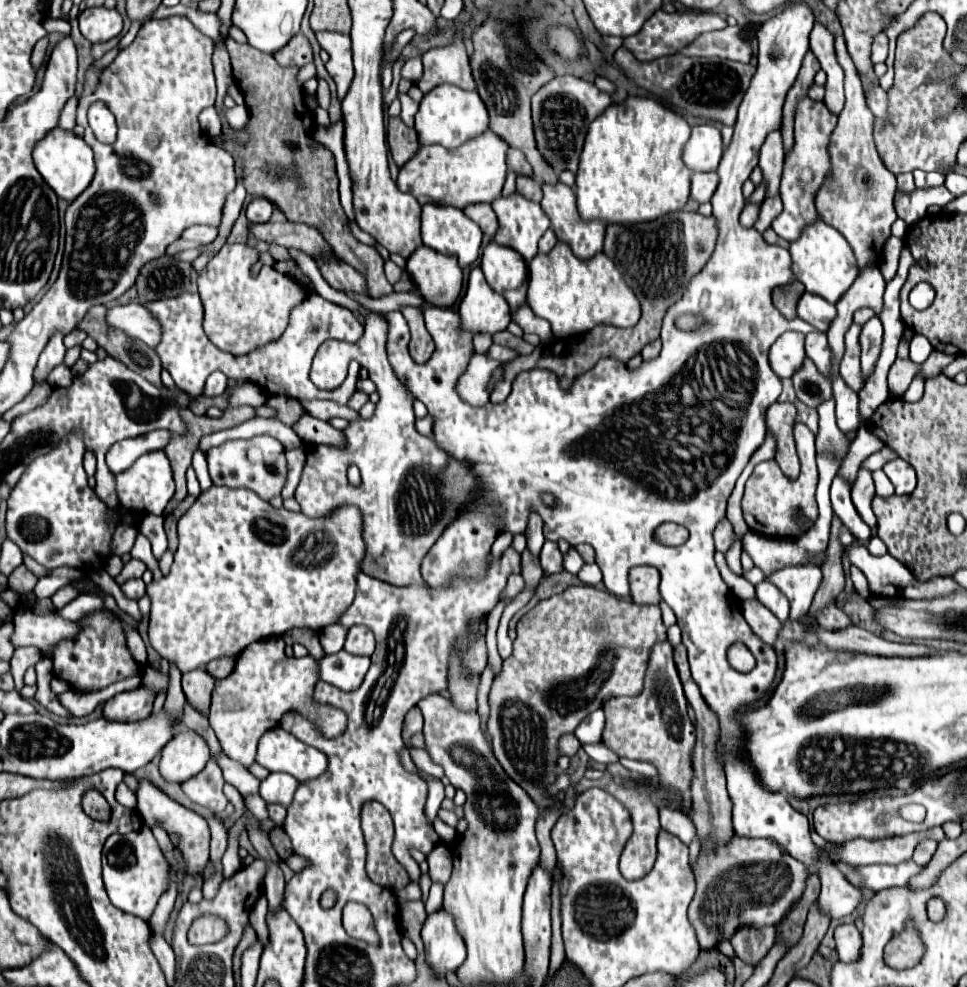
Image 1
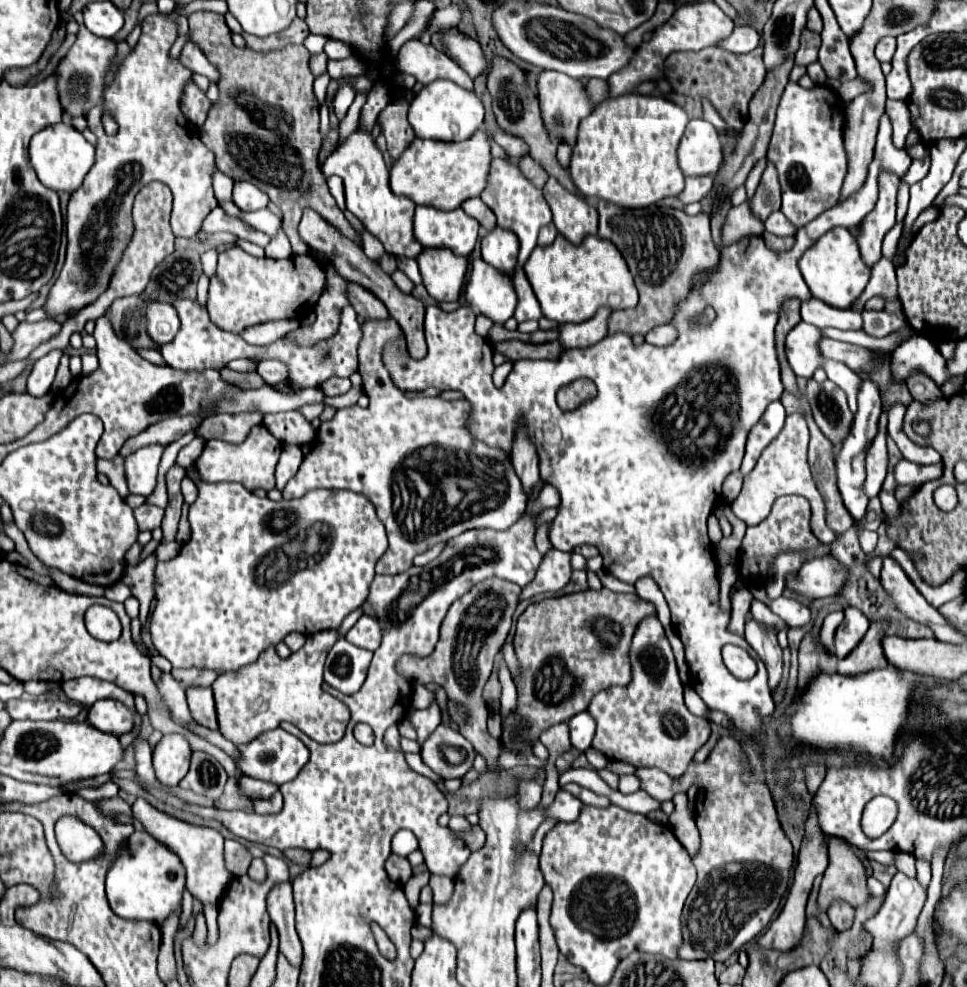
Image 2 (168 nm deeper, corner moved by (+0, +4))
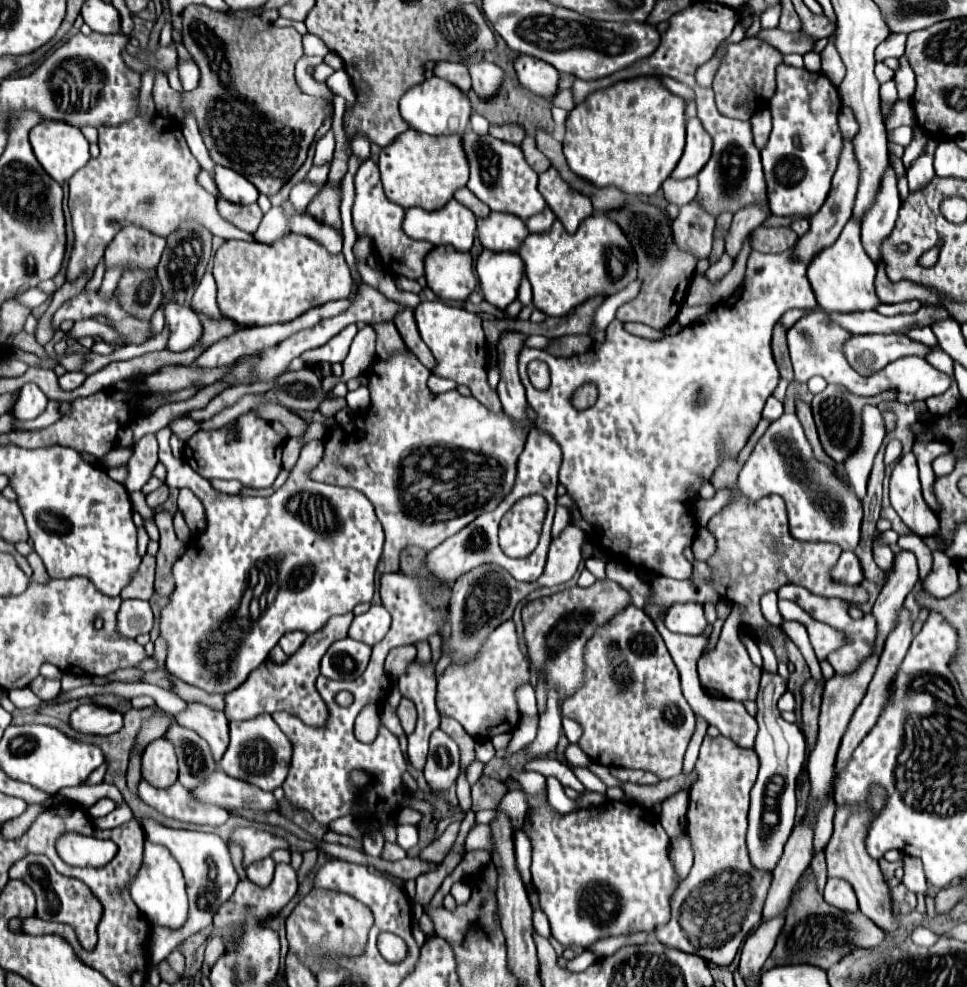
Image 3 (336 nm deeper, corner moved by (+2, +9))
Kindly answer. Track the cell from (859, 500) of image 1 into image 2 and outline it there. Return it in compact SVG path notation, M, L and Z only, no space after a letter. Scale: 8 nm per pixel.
M887 414L881 416L879 434L867 452L867 480L865 480L863 488L865 488L865 494L869 498L879 494L883 480L885 480L885 474L887 474L887 446L885 446L887 434L885 432L887 432Z

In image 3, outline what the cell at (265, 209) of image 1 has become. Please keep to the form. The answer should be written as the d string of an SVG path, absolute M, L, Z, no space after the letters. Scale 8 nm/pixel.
M215 167L215 183L219 187L219 193L223 199L239 205L255 203L259 197L259 191L253 183L249 183L243 175L227 169L227 167Z

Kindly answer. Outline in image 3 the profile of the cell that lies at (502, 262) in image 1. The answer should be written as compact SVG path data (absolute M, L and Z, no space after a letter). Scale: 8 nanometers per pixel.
M489 213L483 219L477 219L479 241L485 249L491 251L511 251L515 253L523 239L529 235L529 229L519 221L519 217L503 217L503 213Z

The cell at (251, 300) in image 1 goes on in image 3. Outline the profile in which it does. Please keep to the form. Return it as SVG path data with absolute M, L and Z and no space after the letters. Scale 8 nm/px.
M295 233L275 245L225 241L215 253L213 277L217 281L217 305L221 313L247 327L293 321L311 307L345 299L353 287L343 253L331 255L319 249L315 241L307 241L307 237Z

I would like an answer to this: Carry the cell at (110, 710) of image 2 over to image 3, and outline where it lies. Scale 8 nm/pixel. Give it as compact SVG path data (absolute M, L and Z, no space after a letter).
M83 703L71 713L71 727L81 733L111 735L123 727L123 713L95 703Z

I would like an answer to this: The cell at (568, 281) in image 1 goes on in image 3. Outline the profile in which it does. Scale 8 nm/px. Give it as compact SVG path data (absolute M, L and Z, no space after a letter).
M607 215L587 217L575 235L569 235L555 221L547 233L531 233L519 247L519 255L533 287L533 305L549 317L567 315L591 297L619 293L637 277L633 249L627 245L623 231Z

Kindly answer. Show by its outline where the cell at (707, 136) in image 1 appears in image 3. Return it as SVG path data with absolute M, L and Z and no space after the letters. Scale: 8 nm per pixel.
M697 117L687 119L687 145L681 161L675 167L673 177L687 179L697 175L703 169L703 165L709 161L711 149L713 149L713 139L703 129L701 121Z

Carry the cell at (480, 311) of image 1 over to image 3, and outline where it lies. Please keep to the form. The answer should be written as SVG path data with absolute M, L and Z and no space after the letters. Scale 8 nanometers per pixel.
M483 251L477 259L477 275L483 299L493 307L505 311L515 301L519 281L523 275L523 261L517 253Z

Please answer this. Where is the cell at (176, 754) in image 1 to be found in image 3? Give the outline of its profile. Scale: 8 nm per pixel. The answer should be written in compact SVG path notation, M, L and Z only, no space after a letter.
M167 737L151 741L143 751L141 775L157 787L167 787L177 781L177 755L175 747Z

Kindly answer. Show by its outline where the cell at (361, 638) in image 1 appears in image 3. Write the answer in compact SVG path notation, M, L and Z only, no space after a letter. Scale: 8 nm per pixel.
M371 605L371 609L363 615L355 615L351 627L349 627L349 637L355 641L363 641L367 645L379 643L391 625L391 615L383 605Z

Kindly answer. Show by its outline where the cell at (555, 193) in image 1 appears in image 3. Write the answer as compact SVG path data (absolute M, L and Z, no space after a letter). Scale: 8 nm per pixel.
M553 167L539 175L539 193L545 197L549 209L563 223L567 233L575 233L579 223L593 215L591 201L563 183Z

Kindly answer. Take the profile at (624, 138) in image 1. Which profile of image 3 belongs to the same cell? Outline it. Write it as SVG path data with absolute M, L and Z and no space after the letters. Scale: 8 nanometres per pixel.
M635 77L631 81L621 81L621 83L615 83L613 87L605 89L605 91L595 91L591 93L583 103L579 103L567 117L567 133L565 133L565 141L563 141L563 153L565 153L565 159L567 159L567 165L569 169L579 175L581 179L589 181L591 185L595 187L617 187L621 189L625 195L653 195L661 189L663 181L673 173L673 169L677 167L679 159L681 159L681 153L683 153L683 147L685 147L685 99L683 97L677 97L673 95L671 91L667 91L657 77Z

